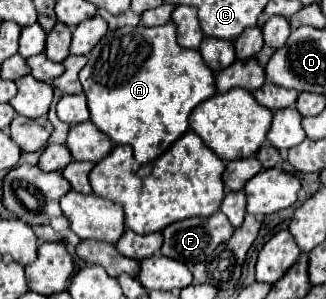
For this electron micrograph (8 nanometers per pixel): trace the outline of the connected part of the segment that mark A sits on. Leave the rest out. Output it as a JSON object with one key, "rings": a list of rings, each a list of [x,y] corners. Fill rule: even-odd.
{"rings":[[[167,22],[163,26],[123,26],[109,30],[105,38],[89,52],[89,60],[79,74],[83,92],[87,96],[91,122],[111,138],[113,148],[118,145],[133,146],[135,160],[149,164],[159,158],[175,140],[189,130],[189,114],[203,100],[211,98],[215,90],[213,70],[203,62],[199,50],[187,50],[177,44],[177,26]]]}

